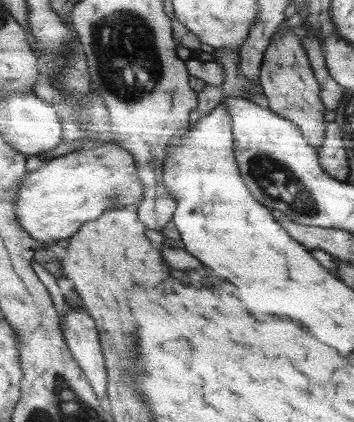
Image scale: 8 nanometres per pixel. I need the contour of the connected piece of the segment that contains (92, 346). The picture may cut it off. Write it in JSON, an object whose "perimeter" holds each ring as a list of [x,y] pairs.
{"perimeter":[[[84,306],[83,308],[70,308],[62,323],[67,344],[70,345],[75,359],[79,361],[83,374],[87,372],[85,376],[89,376],[95,396],[101,402],[107,396],[107,374],[105,374],[104,356],[93,317],[84,309]]]}

